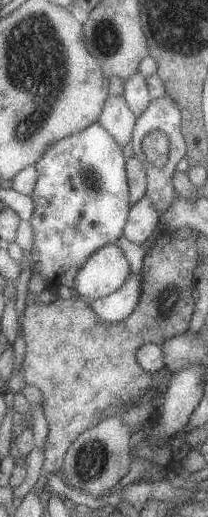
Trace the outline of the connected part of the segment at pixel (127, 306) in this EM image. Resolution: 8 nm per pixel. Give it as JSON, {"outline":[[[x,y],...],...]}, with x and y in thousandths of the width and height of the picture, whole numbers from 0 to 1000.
{"outline":[[[635,526],[615,547],[572,565],[447,584],[462,611],[519,627],[615,619],[673,592],[697,544],[702,526]]]}

